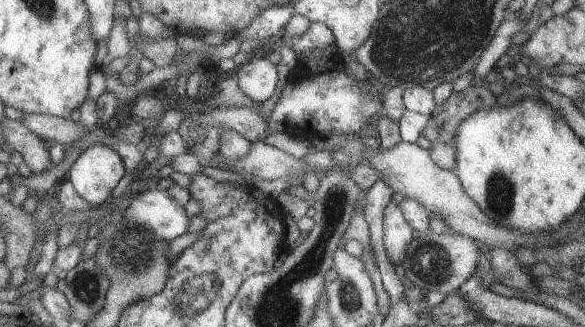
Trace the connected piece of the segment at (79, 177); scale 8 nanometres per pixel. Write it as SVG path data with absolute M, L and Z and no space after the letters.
M93 144L83 150L66 180L71 181L77 193L92 207L101 205L127 173L117 151L103 144Z

